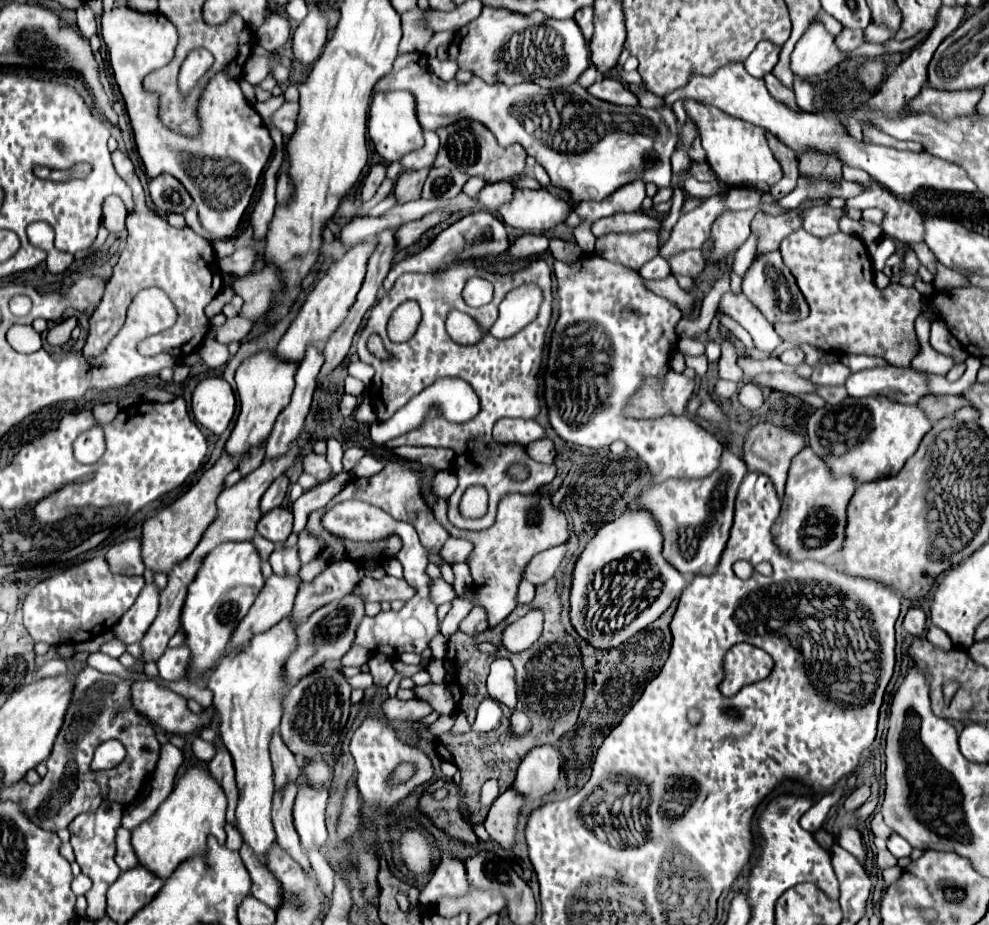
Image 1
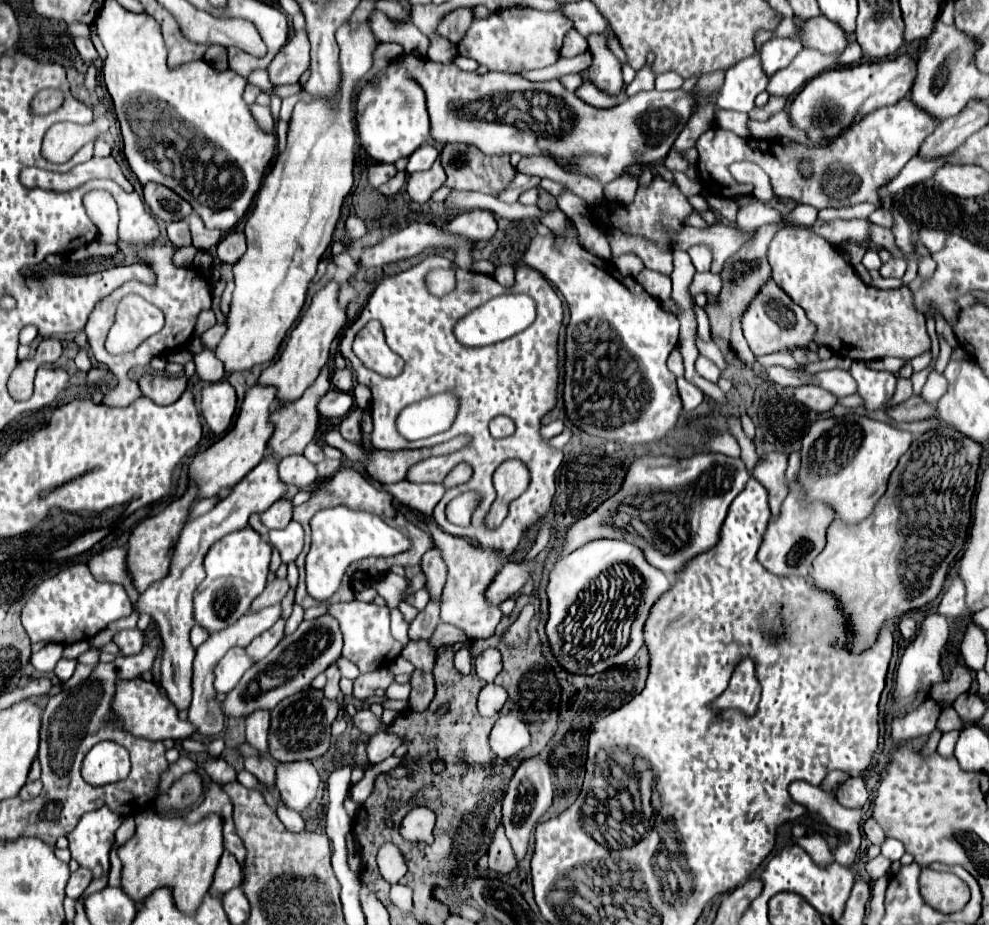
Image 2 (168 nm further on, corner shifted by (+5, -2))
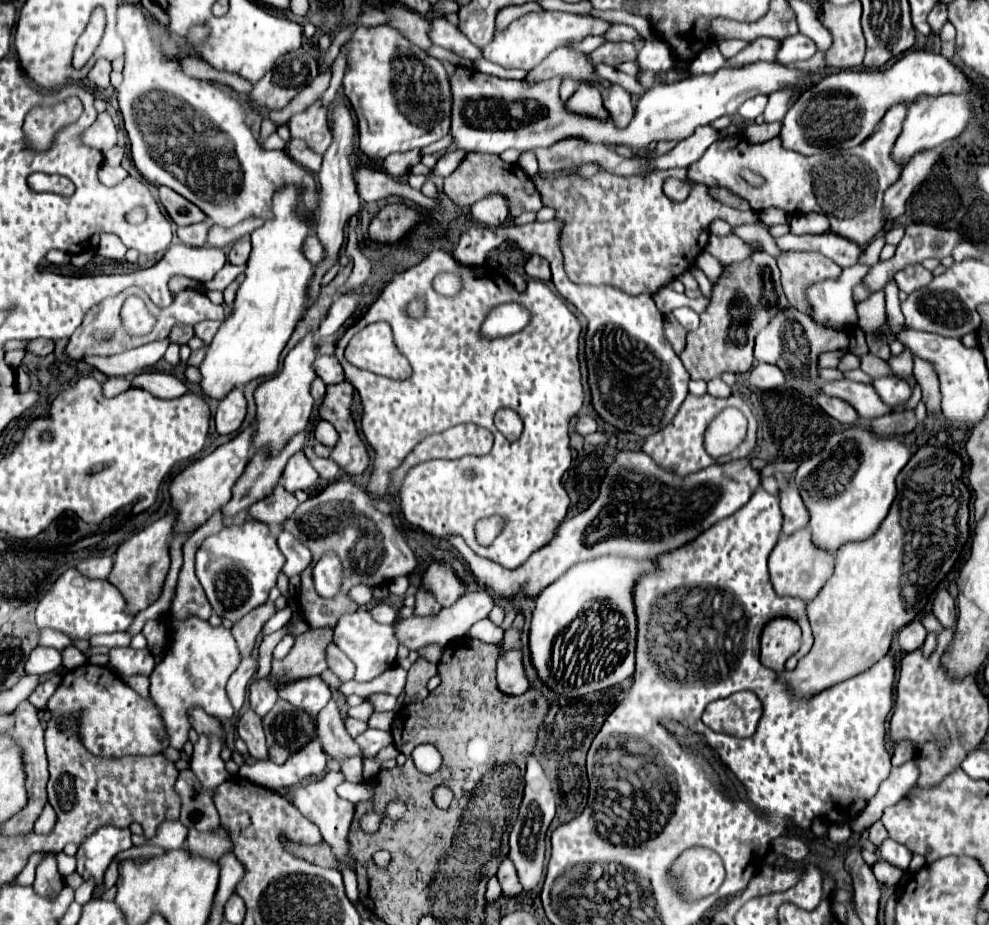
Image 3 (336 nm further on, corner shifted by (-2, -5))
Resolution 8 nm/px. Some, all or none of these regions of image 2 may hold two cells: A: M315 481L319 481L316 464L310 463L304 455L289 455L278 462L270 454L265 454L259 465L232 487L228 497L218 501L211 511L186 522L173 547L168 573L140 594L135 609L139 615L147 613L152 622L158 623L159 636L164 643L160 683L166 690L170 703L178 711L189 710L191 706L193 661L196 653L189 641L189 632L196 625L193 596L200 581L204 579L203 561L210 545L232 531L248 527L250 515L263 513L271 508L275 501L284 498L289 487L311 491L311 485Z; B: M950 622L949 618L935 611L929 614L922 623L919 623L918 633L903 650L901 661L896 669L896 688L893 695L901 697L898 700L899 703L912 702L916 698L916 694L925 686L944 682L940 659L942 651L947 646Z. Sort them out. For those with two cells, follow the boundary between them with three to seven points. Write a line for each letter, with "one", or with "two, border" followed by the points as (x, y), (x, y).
A: two, border (278, 462), (277, 476), (288, 487)
B: one

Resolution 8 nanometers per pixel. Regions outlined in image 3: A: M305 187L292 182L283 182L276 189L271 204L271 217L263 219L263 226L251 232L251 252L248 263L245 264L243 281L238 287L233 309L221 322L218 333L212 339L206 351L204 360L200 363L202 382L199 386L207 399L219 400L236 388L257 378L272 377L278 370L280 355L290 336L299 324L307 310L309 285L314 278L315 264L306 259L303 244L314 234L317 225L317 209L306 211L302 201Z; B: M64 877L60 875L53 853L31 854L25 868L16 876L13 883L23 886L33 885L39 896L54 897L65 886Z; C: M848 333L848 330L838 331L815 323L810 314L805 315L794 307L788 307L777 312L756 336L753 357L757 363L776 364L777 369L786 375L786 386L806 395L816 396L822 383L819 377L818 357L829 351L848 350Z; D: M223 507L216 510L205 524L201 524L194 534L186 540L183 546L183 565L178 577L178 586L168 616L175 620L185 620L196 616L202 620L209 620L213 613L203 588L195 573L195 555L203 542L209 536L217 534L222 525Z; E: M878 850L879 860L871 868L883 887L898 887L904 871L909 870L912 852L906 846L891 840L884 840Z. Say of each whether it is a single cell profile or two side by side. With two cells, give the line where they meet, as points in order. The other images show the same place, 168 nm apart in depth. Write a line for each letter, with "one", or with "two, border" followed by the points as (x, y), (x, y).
A: one
B: two, border (44, 854), (34, 869), (33, 884)
C: one
D: one
E: two, border (879, 858), (885, 859), (903, 871)

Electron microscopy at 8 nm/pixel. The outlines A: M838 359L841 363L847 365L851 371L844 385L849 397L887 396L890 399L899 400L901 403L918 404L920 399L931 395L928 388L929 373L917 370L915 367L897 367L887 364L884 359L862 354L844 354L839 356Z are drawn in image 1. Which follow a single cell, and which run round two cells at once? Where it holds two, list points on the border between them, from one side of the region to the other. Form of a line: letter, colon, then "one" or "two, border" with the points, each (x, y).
A: two, border (887, 364), (862, 368), (851, 372)

